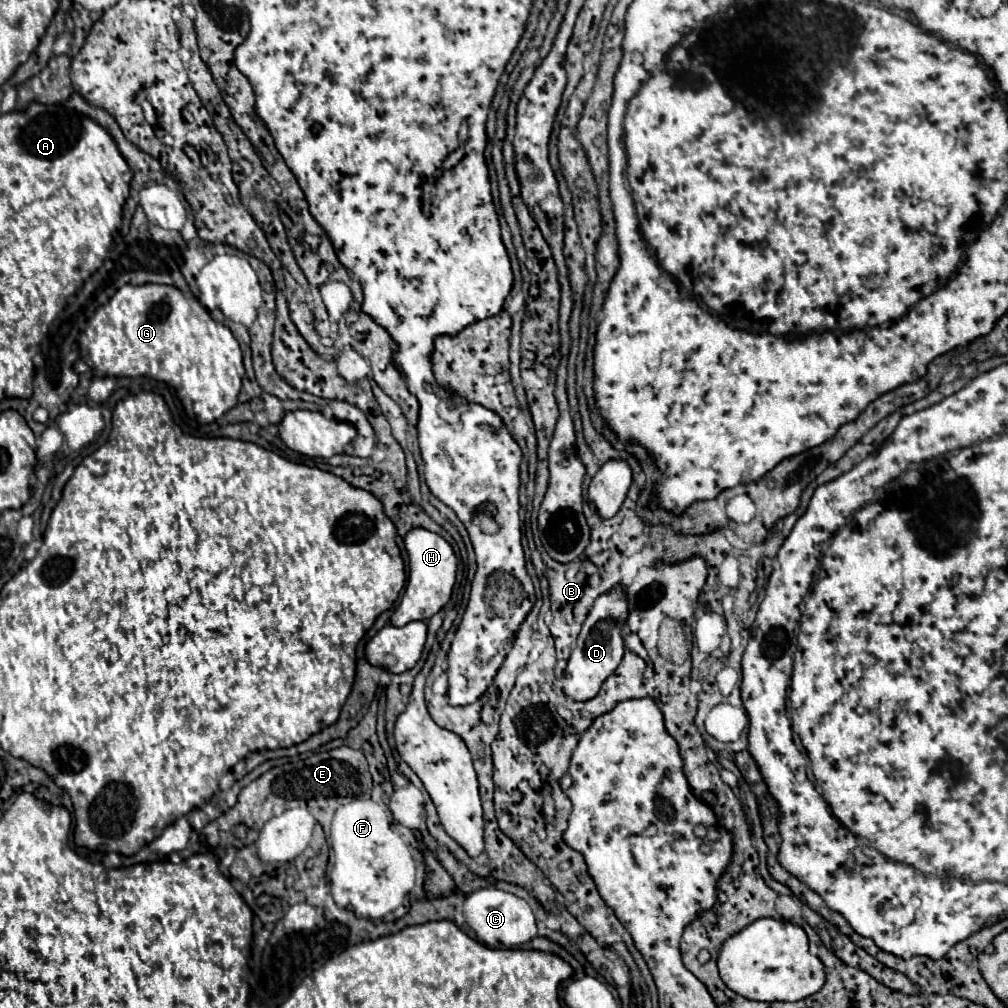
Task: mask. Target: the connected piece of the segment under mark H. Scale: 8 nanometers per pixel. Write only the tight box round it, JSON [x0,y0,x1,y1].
[390,528,456,626]

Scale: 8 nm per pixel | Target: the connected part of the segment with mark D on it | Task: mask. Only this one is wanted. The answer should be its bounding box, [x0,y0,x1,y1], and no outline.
[562,588,628,702]

